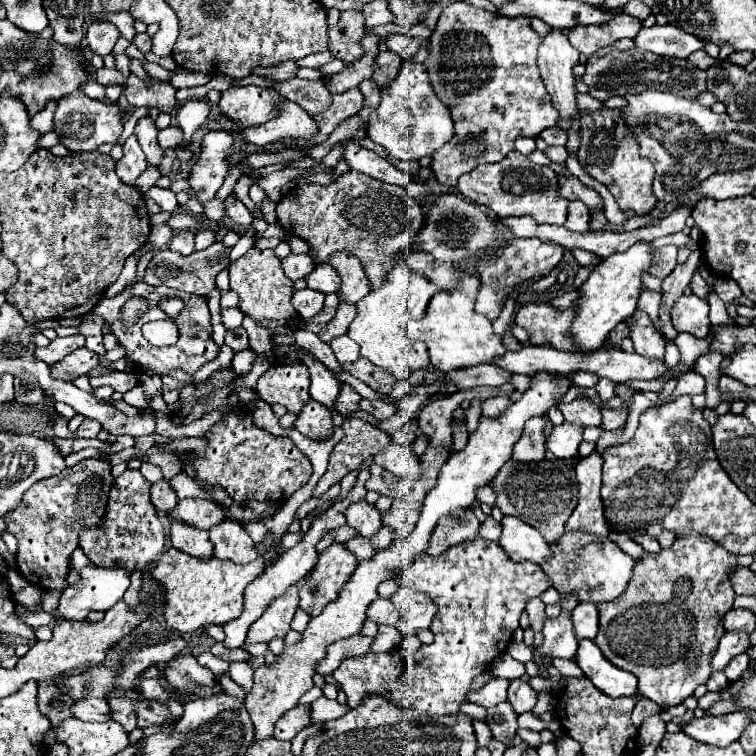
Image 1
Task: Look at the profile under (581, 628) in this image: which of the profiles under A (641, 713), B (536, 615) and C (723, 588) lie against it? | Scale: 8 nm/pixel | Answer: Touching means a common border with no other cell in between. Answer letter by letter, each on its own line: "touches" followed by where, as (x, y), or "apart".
A: apart
B: apart
C: touches (598, 621)

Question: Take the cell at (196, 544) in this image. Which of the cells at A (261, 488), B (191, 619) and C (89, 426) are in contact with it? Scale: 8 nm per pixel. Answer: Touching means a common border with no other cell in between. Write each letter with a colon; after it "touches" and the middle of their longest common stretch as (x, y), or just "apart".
A: apart
B: touches (190, 554)
C: apart

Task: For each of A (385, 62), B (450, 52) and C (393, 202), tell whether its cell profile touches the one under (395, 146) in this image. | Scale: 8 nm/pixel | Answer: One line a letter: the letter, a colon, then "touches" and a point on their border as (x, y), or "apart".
A: touches (394, 76)
B: touches (443, 104)
C: apart

